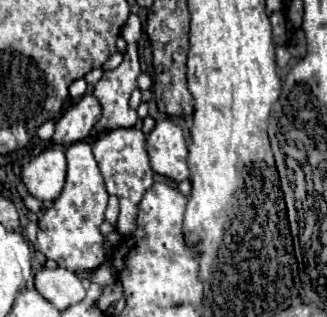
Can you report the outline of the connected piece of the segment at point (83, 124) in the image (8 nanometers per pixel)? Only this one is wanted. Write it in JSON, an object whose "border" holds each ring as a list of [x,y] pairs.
{"border":[[[84,94],[78,104],[68,108],[58,120],[56,120],[56,130],[52,136],[52,144],[58,146],[68,146],[80,140],[90,138],[90,130],[94,122],[100,118],[100,104],[92,94]]]}

